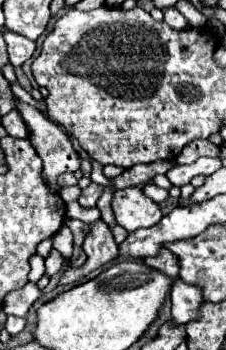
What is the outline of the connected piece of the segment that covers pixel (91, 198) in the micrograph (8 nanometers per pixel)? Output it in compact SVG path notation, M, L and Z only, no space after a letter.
M91 182L85 190L81 190L81 196L79 196L79 204L83 206L83 208L93 208L95 204L97 204L97 198L103 194L103 188L99 186L99 184L95 184L95 182Z

